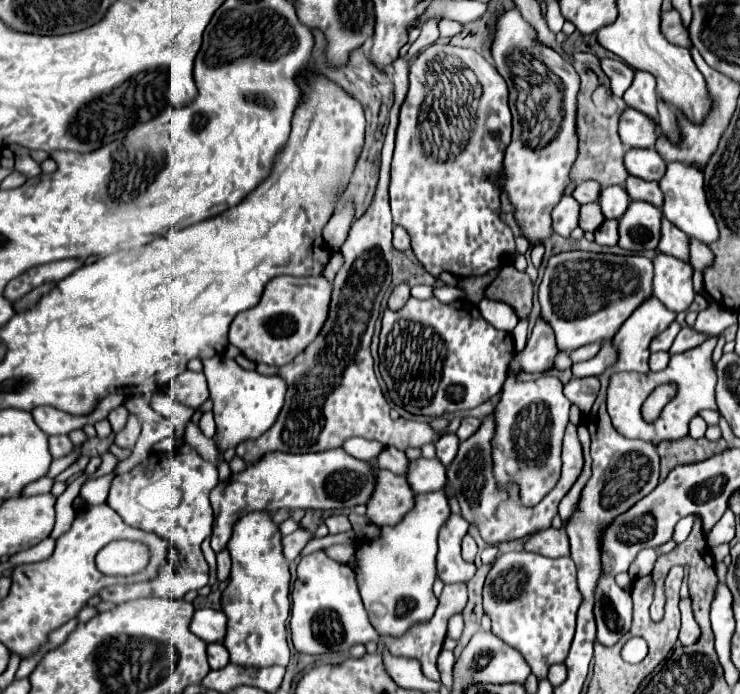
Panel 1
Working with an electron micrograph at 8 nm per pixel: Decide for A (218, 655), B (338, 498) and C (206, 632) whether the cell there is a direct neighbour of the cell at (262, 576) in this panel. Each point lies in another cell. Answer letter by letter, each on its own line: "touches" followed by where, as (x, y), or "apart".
A: touches (226, 650)
B: touches (243, 515)
C: touches (226, 623)

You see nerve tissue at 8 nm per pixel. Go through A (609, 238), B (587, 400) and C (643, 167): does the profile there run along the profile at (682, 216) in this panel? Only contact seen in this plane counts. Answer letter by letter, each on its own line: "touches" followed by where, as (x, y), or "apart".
A: apart
B: apart
C: touches (663, 173)

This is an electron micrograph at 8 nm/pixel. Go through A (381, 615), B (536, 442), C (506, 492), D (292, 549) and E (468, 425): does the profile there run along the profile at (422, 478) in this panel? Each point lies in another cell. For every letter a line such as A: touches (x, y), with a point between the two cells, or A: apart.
A: touches (429, 491)
B: apart
C: touches (445, 474)
D: apart
E: apart

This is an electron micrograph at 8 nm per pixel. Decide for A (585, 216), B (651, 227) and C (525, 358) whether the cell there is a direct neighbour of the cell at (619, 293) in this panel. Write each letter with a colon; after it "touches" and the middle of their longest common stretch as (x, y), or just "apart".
A: apart
B: touches (636, 253)
C: touches (553, 331)

